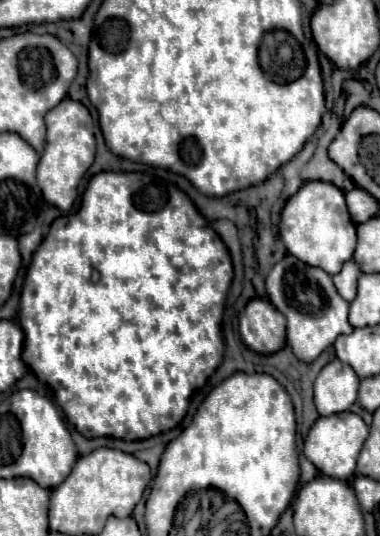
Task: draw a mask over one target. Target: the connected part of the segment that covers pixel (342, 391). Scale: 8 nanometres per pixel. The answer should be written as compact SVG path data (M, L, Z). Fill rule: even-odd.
M330 361L314 381L314 403L320 415L348 411L358 397L360 379L342 361Z

